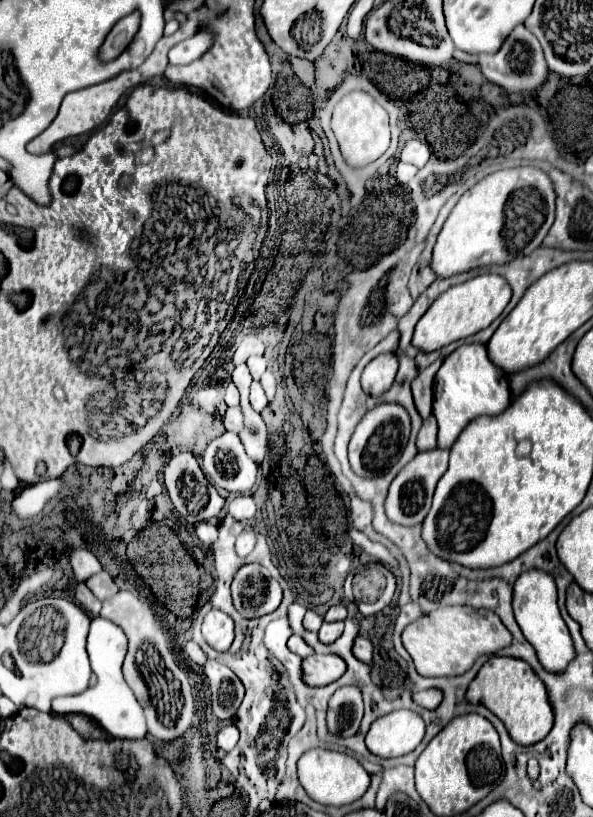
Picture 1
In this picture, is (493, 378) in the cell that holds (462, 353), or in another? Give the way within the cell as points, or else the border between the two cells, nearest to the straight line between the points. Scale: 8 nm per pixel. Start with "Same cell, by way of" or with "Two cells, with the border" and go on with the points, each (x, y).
Same cell, by way of (477, 374)

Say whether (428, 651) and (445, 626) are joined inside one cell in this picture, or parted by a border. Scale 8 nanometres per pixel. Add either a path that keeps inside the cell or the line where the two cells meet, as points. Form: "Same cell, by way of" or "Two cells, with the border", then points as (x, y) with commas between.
Same cell, by way of (444, 644)

